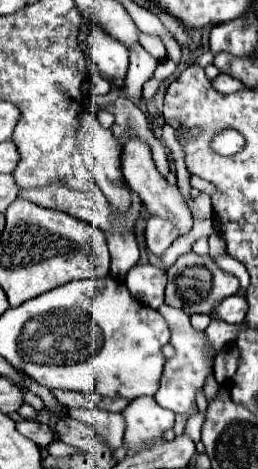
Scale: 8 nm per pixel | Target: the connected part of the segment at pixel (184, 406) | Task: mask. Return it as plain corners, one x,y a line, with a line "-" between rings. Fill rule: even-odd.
167,304
159,306
161,316
167,320
169,328
171,328
171,346
175,348
175,356
171,360
167,360
163,376
161,376
161,388
157,390
155,398
157,402
167,408
173,410
177,414
189,412
193,402
195,402
195,394
197,390
201,390
205,386
205,378
211,374
213,366
211,366
211,352
207,348
207,340
203,332
197,332
191,322
189,316
183,310
171,308

